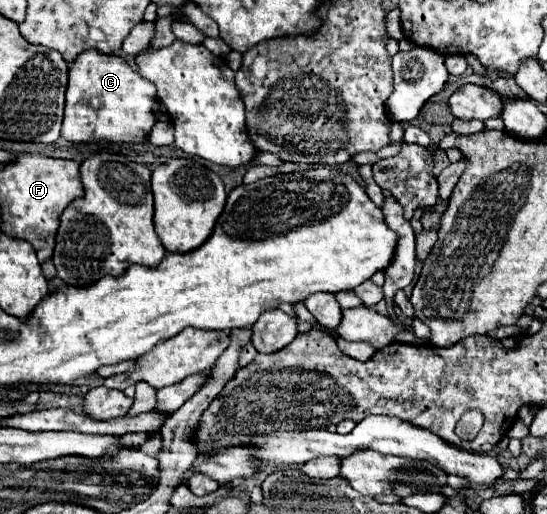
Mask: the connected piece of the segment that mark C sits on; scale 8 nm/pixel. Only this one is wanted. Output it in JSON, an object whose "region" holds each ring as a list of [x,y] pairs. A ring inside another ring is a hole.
{"region":[[[88,49],[68,65],[62,137],[72,143],[142,143],[144,135],[152,131],[156,121],[154,107],[156,89],[150,81],[134,71],[122,57],[106,55],[98,49]]]}

